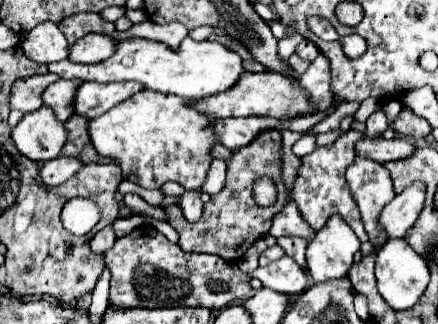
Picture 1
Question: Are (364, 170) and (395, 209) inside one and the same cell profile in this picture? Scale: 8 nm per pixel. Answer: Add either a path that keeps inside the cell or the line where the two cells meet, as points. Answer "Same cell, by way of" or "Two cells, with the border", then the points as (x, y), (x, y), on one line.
Two cells, with the border (387, 239), (387, 234), (383, 231), (382, 225), (379, 225), (379, 215), (382, 213), (384, 206), (396, 194)

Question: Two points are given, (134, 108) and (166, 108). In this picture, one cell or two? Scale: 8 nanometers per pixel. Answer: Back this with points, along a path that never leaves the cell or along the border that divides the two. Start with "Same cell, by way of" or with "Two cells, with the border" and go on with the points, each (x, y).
Same cell, by way of (150, 108)

